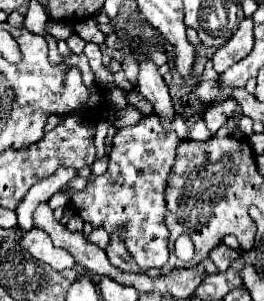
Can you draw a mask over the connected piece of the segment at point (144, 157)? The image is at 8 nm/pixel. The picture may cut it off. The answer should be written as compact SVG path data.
M157 115L143 117L137 125L117 131L117 135L113 137L113 151L111 151L111 157L109 157L109 171L103 177L93 179L79 193L67 191L71 195L71 205L73 205L75 213L83 221L91 223L93 227L103 227L105 231L109 231L109 235L115 229L123 231L123 239L125 239L125 245L127 245L129 253L133 255L137 265L143 267L143 269L163 267L169 259L169 251L167 251L169 231L163 223L163 217L165 217L165 189L167 189L167 177L169 177L173 161L175 161L175 149L177 149L179 143L181 143L181 139L175 135L173 129L163 131L163 127L159 127Z

